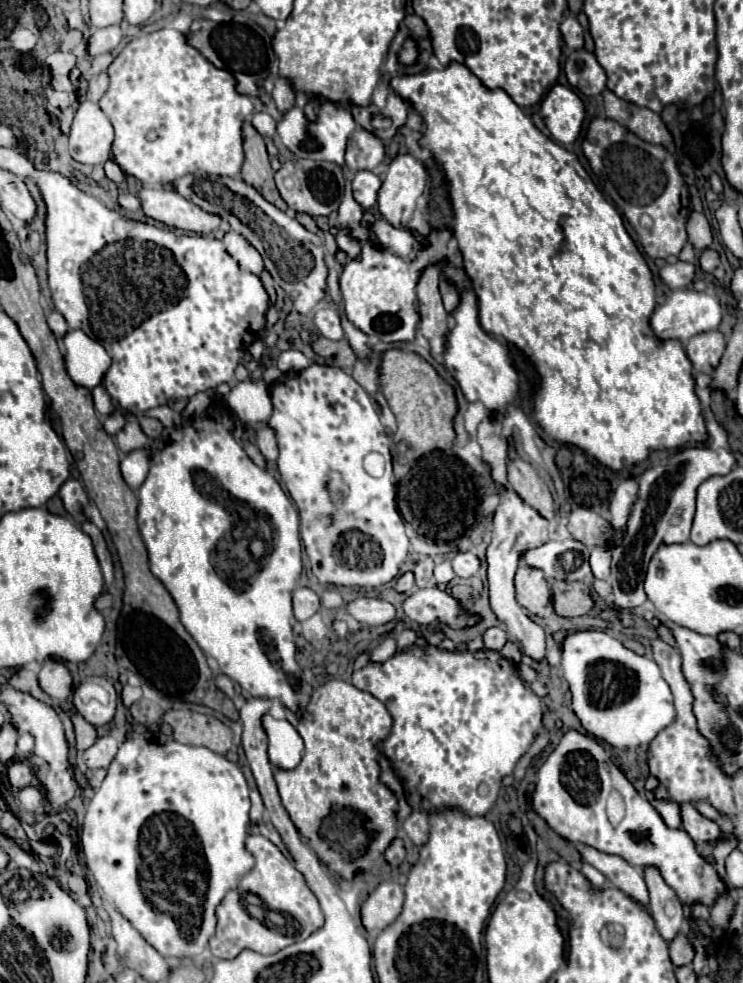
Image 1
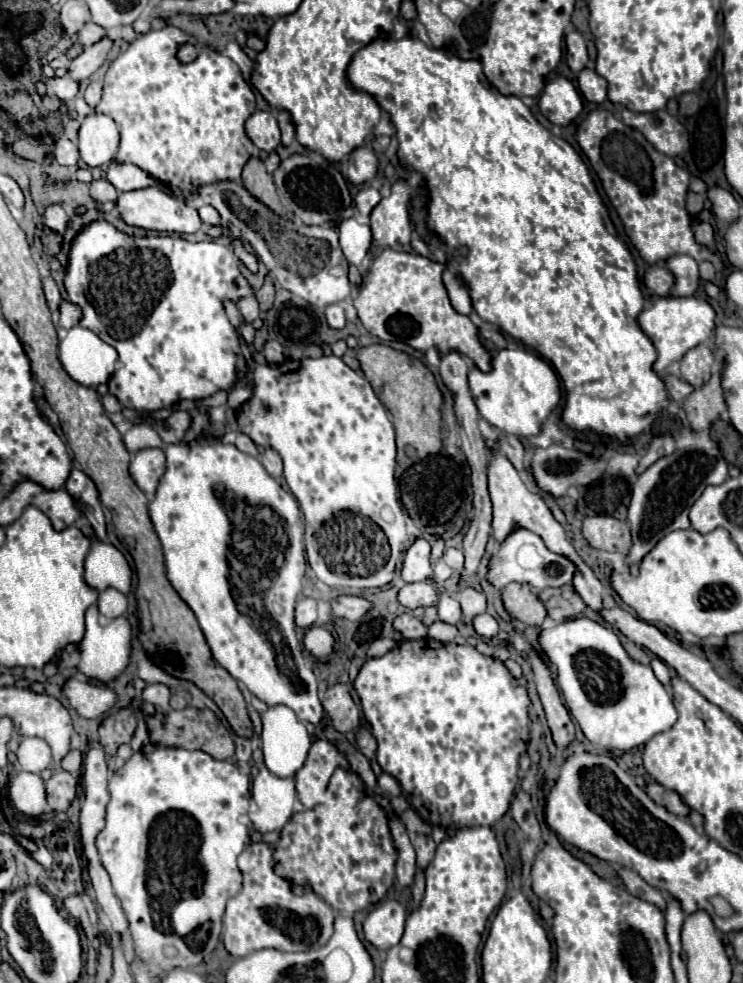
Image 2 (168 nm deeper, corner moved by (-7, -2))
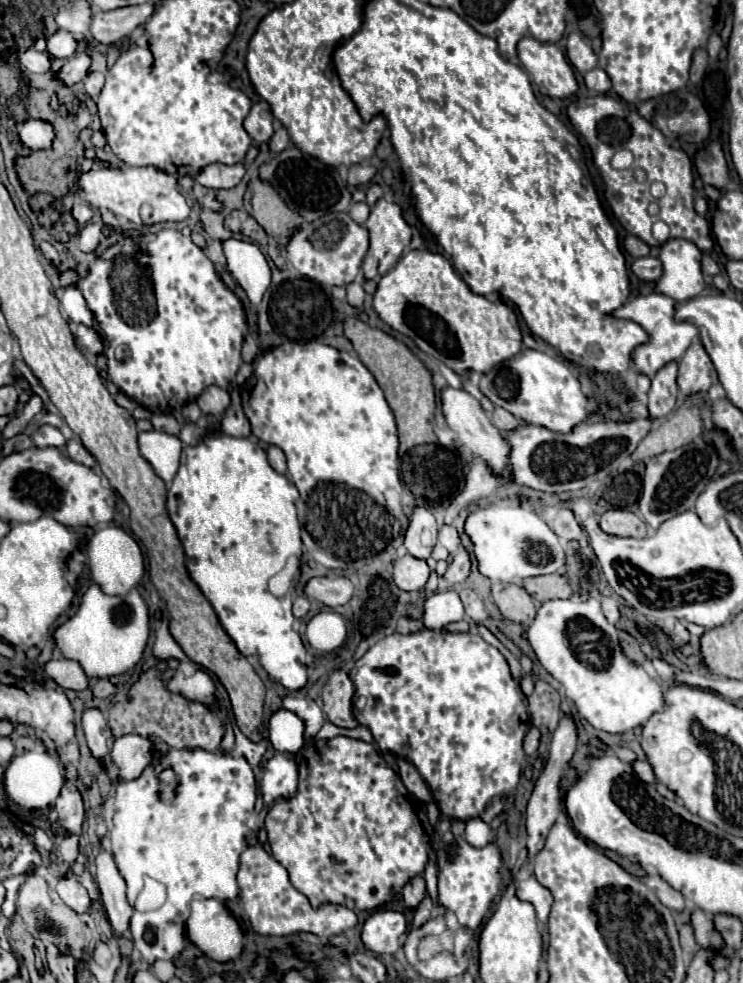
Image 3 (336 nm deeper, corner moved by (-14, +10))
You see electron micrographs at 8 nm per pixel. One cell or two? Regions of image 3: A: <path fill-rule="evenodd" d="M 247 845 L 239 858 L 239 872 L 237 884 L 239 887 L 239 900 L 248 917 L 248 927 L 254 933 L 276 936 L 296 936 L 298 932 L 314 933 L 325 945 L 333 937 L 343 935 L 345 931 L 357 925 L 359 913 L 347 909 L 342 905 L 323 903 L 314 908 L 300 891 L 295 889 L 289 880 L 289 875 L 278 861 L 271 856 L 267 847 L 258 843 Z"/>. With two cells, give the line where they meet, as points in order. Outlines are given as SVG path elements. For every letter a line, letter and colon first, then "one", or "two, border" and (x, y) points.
A: one

